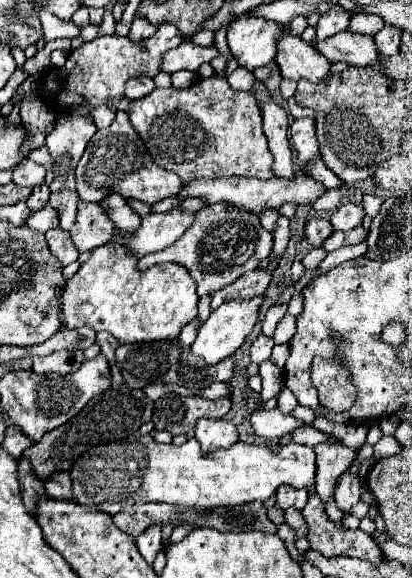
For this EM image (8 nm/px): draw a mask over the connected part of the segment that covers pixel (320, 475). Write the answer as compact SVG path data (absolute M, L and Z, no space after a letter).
M321 442L314 446L316 452L316 494L322 500L334 496L338 478L350 468L358 450L344 446L342 442Z

